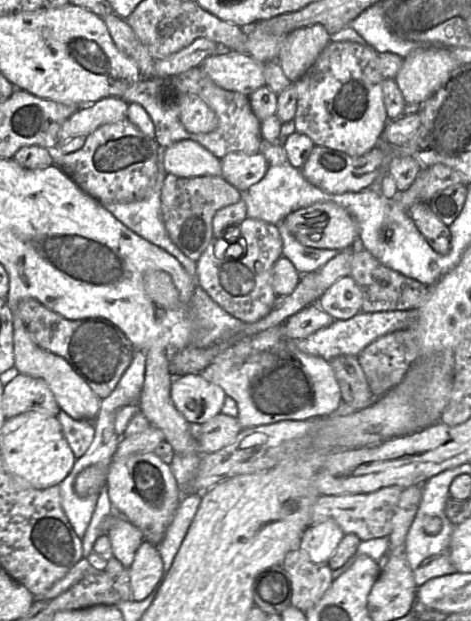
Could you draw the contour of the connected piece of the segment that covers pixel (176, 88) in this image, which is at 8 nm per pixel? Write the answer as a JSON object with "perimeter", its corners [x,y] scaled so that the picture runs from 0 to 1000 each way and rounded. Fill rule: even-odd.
{"perimeter":[[[425,106],[376,121],[295,129],[251,158],[272,167],[297,167],[310,177],[327,200],[329,225],[346,238],[357,238],[384,225],[408,225],[465,256],[486,246],[541,248],[554,242],[558,232],[554,193],[537,182],[529,156],[461,138]],[[395,151],[416,151],[454,179],[463,201],[452,211],[442,214],[395,211],[382,196],[382,159]]]}

